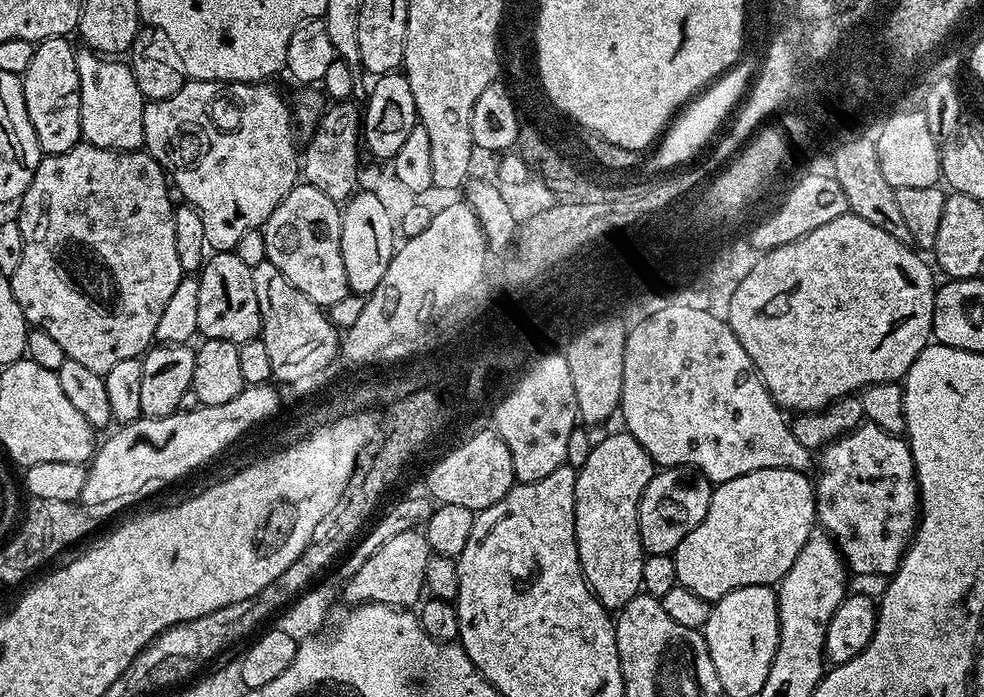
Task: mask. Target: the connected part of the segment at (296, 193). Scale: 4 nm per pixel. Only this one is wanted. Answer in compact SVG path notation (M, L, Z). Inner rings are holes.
M300 182L286 194L286 198L282 198L282 202L278 202L278 206L274 206L274 214L270 214L262 229L266 242L264 259L282 270L290 286L302 290L310 302L325 310L331 310L334 302L342 302L342 298L350 294L346 266L342 262L341 211L341 205L326 198L322 190Z

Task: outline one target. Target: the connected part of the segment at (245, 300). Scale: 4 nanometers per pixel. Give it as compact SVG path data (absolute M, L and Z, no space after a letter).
M235 251L212 252L198 273L198 326L197 333L204 340L225 340L245 344L260 334L258 294L254 294L252 268L238 258Z

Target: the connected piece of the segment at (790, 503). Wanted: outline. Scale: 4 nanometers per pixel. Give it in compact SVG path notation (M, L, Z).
M767 468L730 478L715 485L710 498L710 510L706 518L676 548L676 583L686 590L694 590L700 598L709 602L721 600L739 588L755 584L775 585L794 566L794 560L806 546L806 542L817 527L816 489L813 481L802 472L785 468Z

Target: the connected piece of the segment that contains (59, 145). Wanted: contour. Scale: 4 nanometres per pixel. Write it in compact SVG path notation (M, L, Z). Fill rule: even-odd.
M66 36L46 38L31 49L32 57L22 71L24 101L30 126L38 138L38 146L44 156L66 154L75 144L81 143L82 106L78 82L77 49Z

